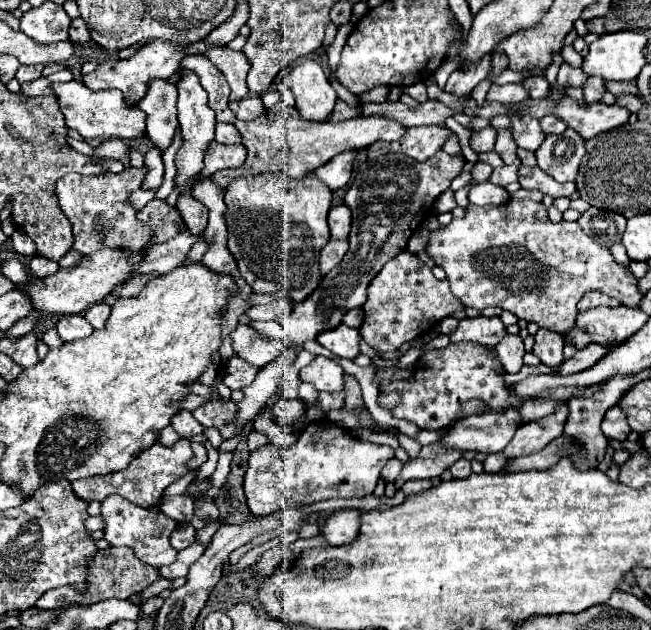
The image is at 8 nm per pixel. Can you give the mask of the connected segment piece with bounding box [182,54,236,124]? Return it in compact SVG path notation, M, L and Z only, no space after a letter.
M190 54L182 60L184 68L192 68L208 92L208 104L216 112L218 122L236 122L236 114L228 108L228 84L222 72L202 54Z

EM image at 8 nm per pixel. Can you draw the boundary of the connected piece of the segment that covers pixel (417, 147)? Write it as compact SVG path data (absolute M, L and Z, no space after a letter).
M414 126L404 132L404 136L396 142L374 142L368 148L368 158L376 158L380 154L406 154L414 160L428 160L434 152L440 150L446 140L446 128L440 126Z

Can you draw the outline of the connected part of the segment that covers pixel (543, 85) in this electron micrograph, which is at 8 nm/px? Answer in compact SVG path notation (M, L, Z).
M526 78L522 86L528 90L530 98L546 98L550 90L550 84L546 82L546 78Z

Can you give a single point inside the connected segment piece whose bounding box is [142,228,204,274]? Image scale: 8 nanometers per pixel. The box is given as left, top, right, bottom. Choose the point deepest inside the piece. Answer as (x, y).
(164, 257)

